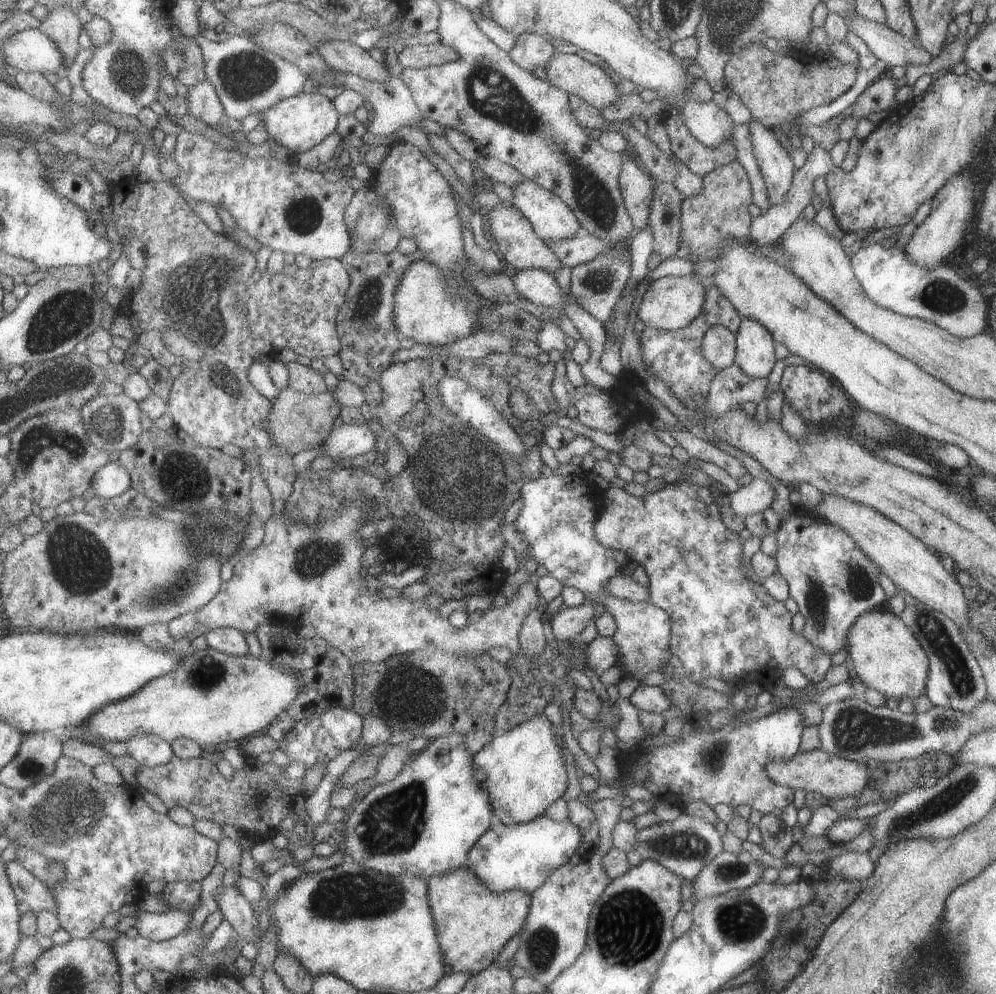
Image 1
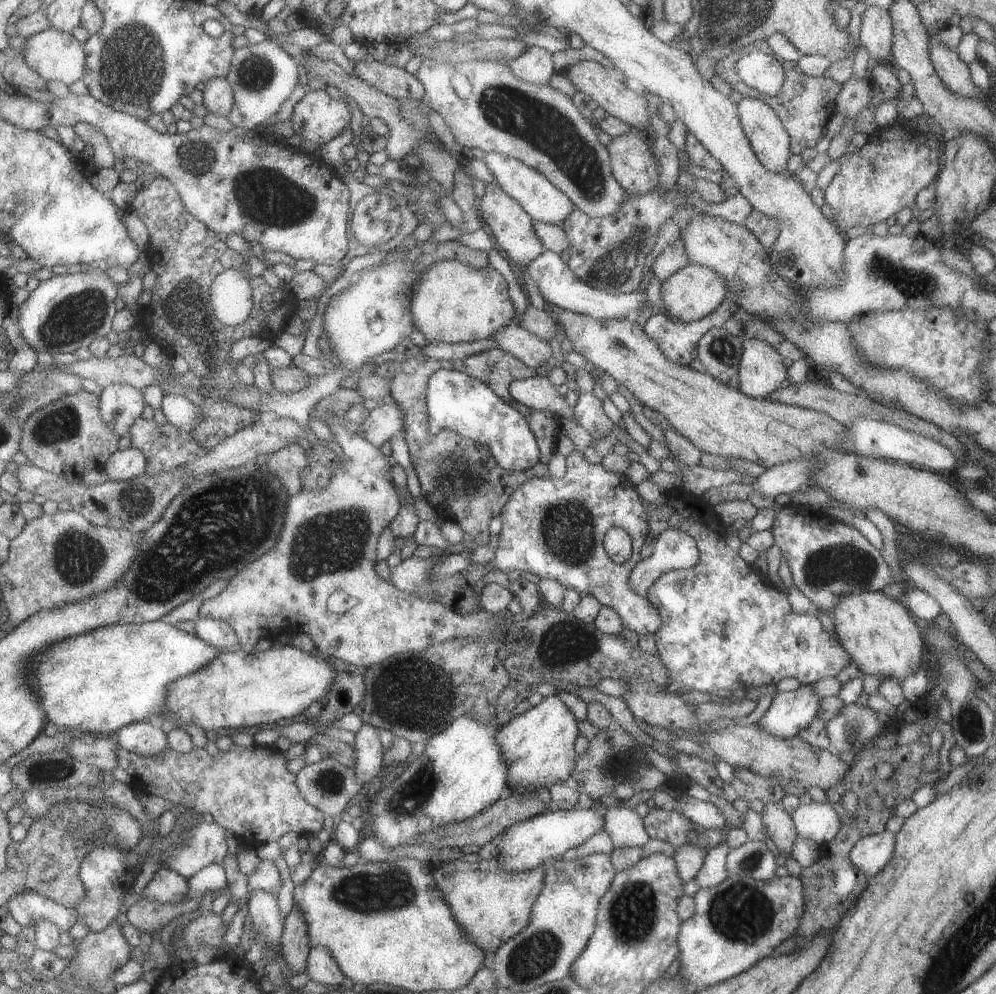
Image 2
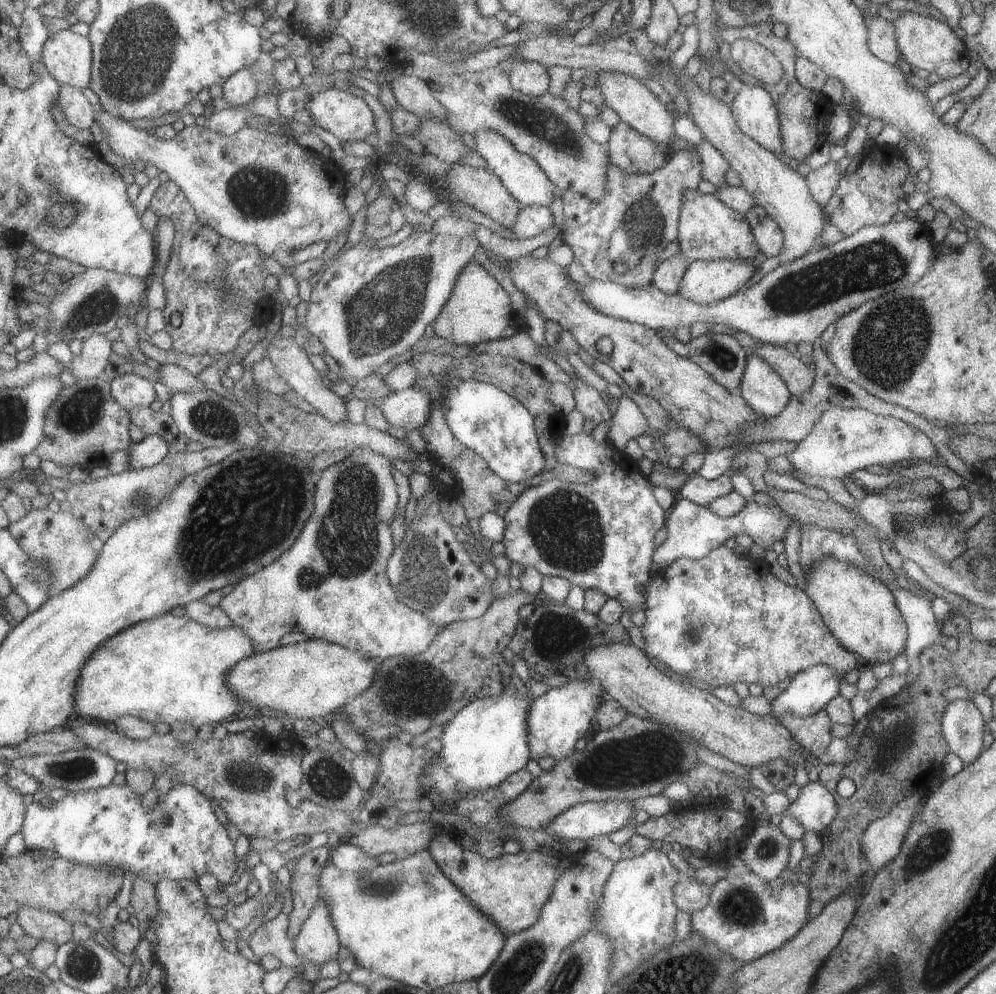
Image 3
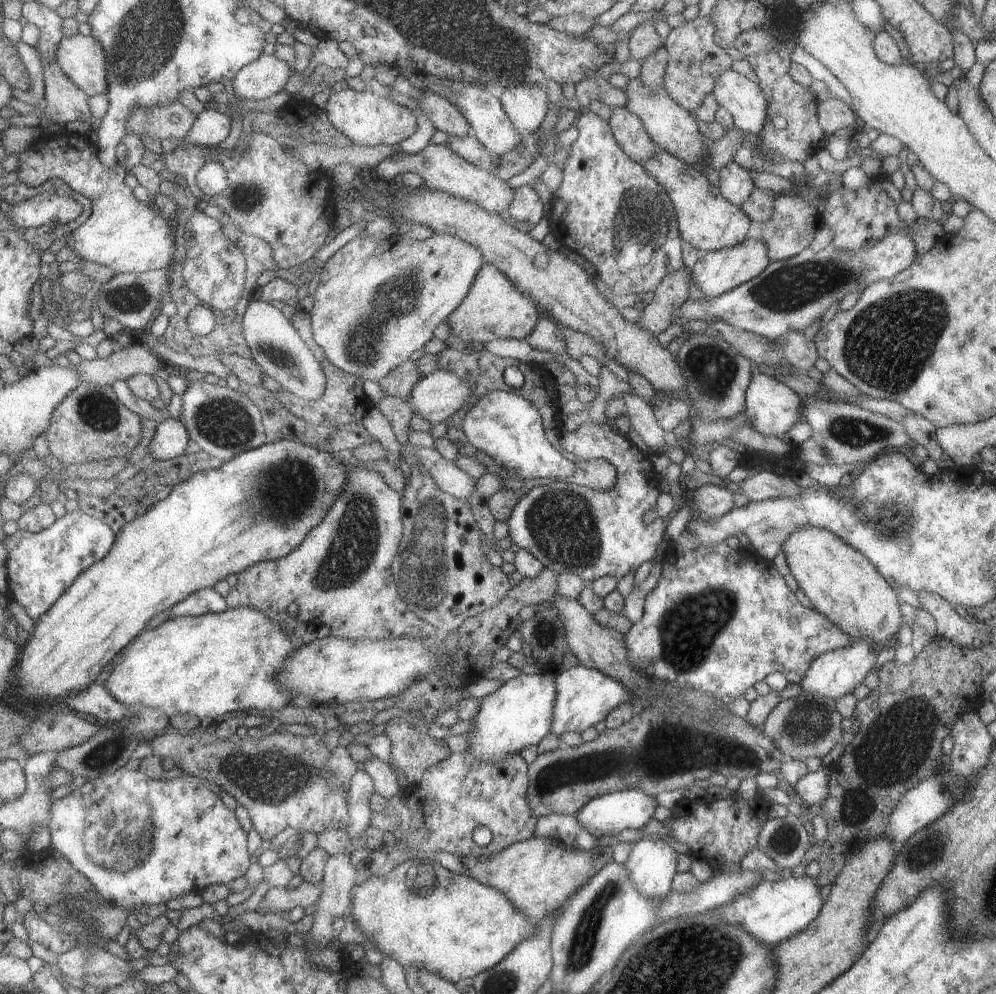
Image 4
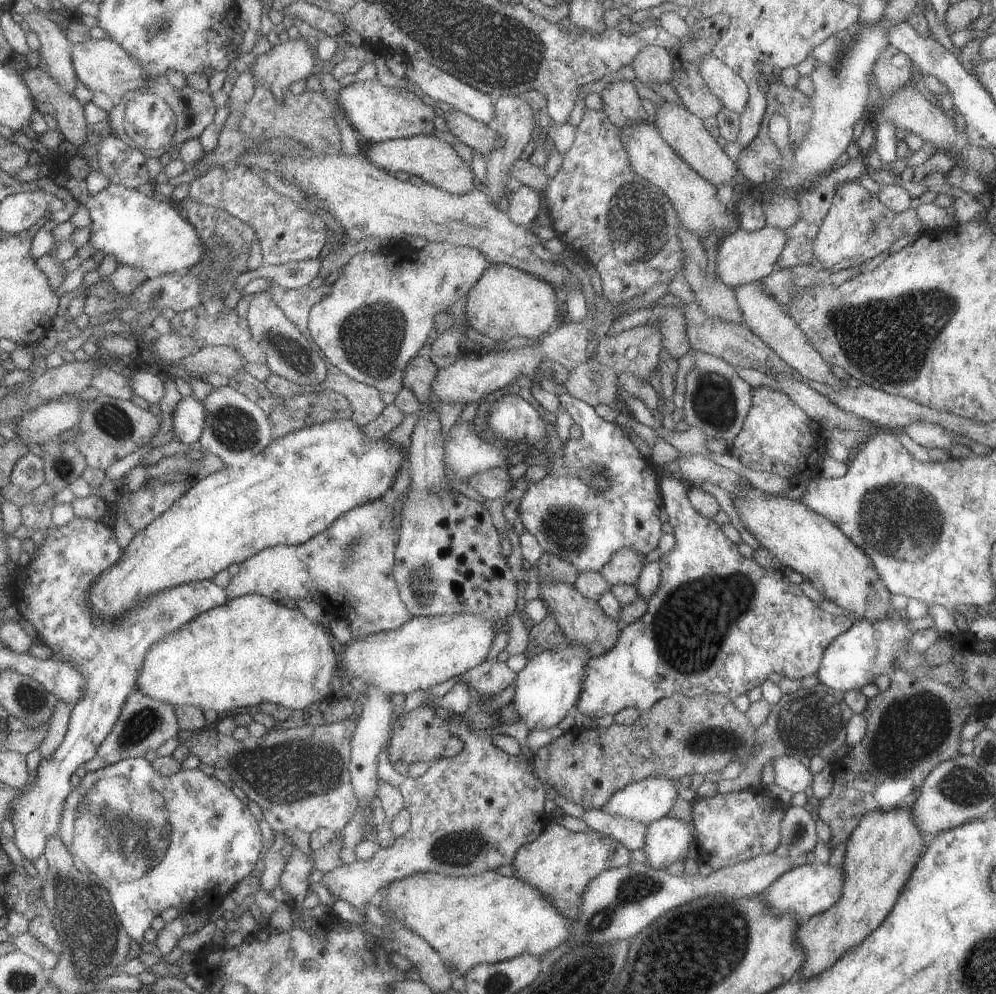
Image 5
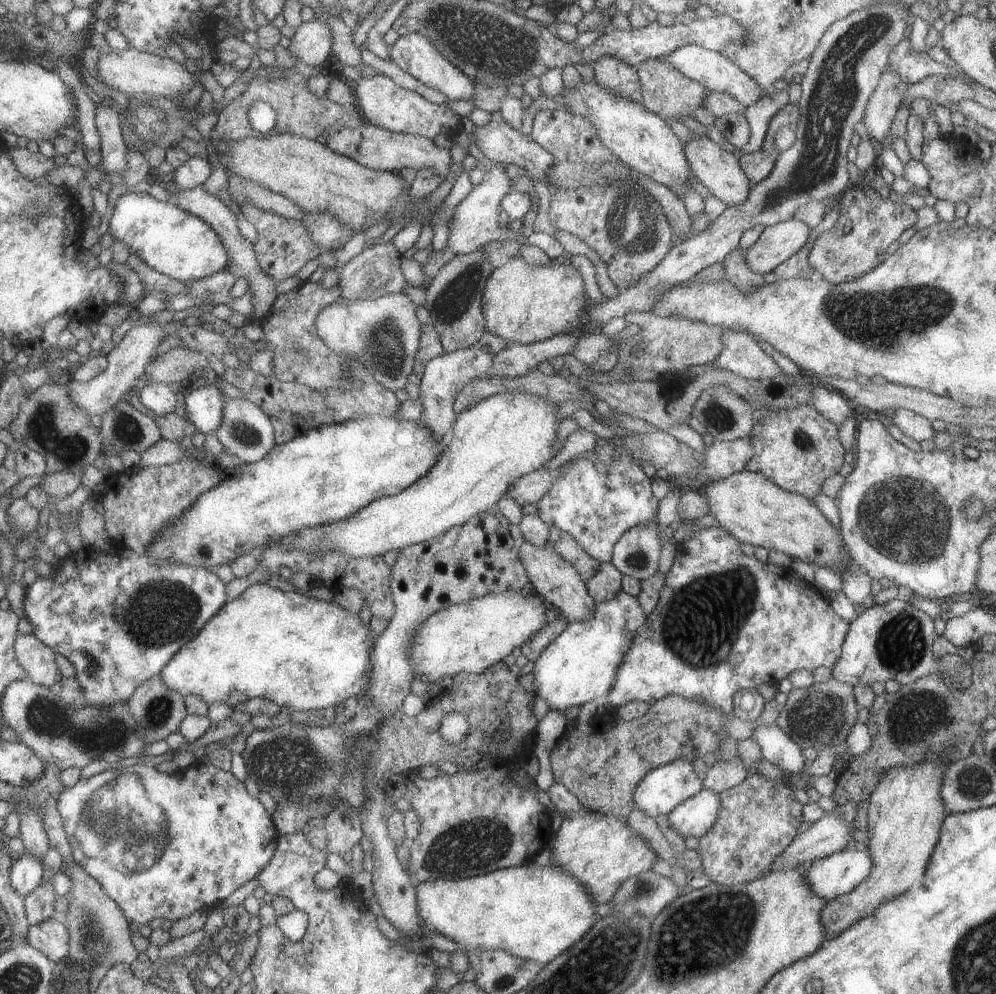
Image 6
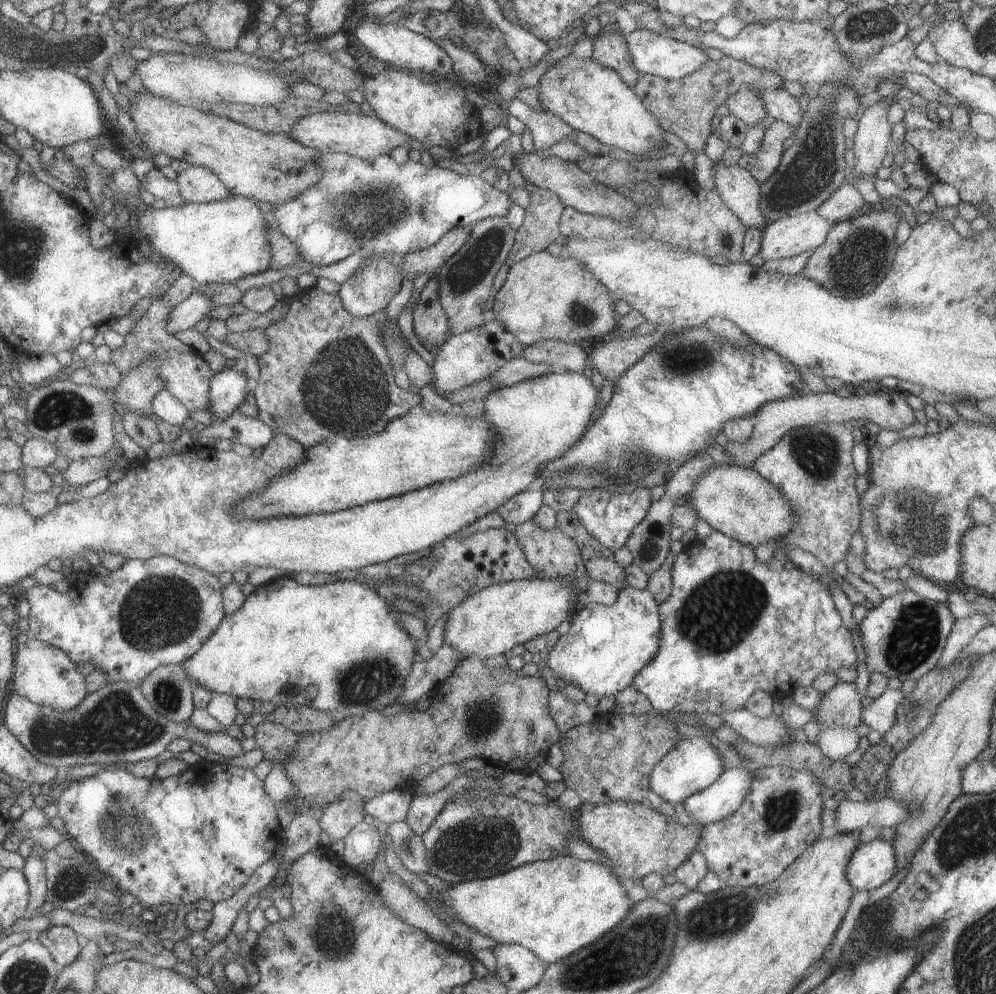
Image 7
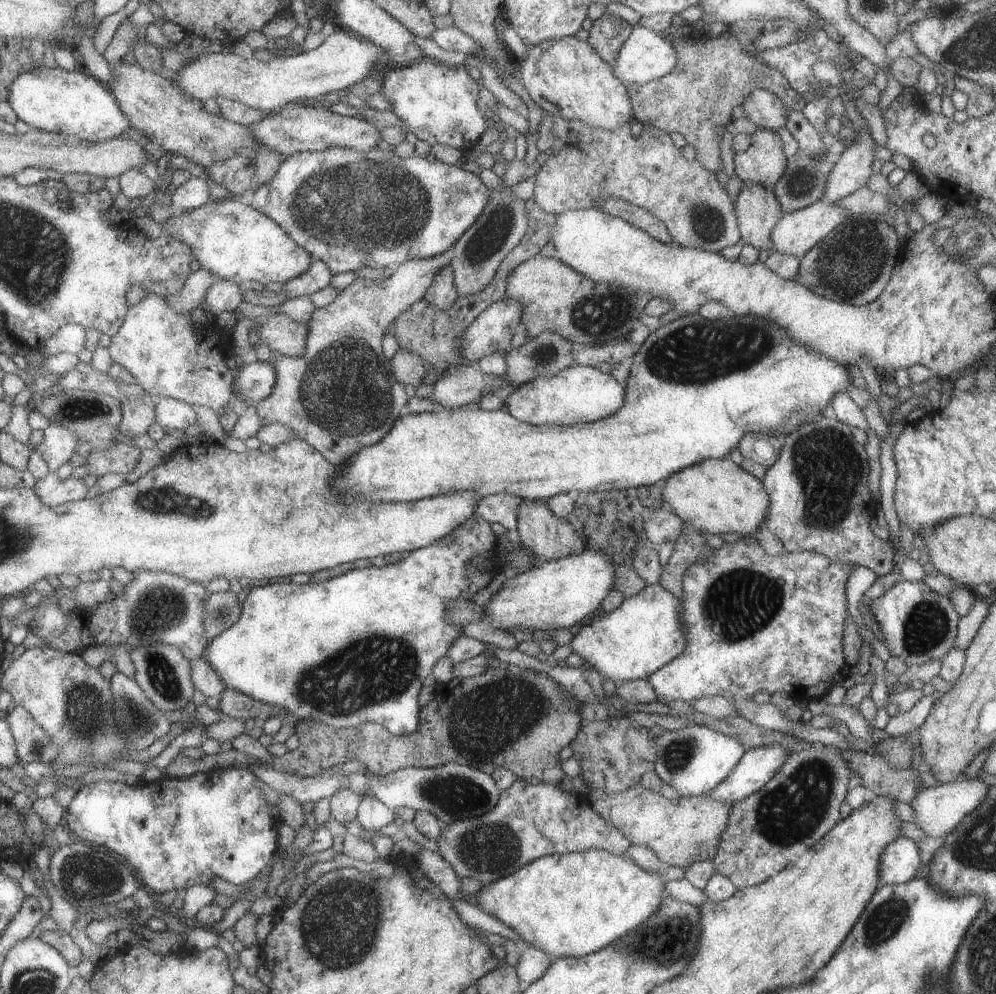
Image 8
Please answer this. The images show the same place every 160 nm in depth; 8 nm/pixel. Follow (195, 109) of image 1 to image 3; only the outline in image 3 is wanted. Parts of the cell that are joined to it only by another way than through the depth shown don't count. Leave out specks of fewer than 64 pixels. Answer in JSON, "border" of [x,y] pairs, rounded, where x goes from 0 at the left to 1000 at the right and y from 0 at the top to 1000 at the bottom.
{"border":[[[248,68],[231,76],[230,80],[223,85],[217,94],[228,103],[239,108],[240,106],[248,106],[254,99],[258,99],[258,92],[256,77],[251,68]]]}

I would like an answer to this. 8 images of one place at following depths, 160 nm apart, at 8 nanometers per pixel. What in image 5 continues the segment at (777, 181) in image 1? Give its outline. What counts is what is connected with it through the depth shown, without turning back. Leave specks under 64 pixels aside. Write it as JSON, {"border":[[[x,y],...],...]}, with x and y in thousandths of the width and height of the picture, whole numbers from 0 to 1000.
{"border":[[[710,54],[702,62],[702,76],[727,109],[744,115],[750,105],[750,87],[732,66]]]}

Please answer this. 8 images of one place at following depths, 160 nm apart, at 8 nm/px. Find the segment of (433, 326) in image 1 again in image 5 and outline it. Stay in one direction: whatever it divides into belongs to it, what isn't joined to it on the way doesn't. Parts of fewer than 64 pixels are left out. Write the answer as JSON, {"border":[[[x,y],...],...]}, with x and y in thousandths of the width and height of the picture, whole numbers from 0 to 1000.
{"border":[[[506,265],[493,266],[464,304],[469,329],[497,343],[516,338],[543,340],[566,321],[564,299],[560,299],[553,286]]]}

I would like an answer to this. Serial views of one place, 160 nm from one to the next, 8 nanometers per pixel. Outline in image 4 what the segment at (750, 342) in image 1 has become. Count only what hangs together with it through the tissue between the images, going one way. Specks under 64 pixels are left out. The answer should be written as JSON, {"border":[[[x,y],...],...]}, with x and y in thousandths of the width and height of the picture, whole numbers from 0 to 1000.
{"border":[[[756,370],[752,388],[748,392],[748,416],[754,423],[754,430],[764,439],[778,439],[785,443],[786,438],[803,423],[805,419],[804,400],[776,378]]]}

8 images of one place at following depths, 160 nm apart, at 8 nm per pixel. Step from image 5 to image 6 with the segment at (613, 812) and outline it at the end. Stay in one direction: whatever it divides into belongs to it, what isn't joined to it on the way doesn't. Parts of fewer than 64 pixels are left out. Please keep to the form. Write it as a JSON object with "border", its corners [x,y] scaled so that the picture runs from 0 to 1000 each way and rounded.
{"border":[[[676,765],[671,769],[660,771],[653,777],[650,777],[636,797],[636,814],[648,817],[650,821],[658,823],[658,821],[670,820],[678,811],[684,809],[703,797],[706,794],[706,785],[702,784],[696,776],[696,766],[694,765]]]}

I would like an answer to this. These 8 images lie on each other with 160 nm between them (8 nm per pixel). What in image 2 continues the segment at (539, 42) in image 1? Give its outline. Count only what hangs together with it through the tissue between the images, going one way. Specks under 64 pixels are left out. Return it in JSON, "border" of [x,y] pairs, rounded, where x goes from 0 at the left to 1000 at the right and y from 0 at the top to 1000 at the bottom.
{"border":[[[527,47],[510,65],[518,77],[533,85],[549,86],[553,74],[557,75],[554,54],[545,47]]]}

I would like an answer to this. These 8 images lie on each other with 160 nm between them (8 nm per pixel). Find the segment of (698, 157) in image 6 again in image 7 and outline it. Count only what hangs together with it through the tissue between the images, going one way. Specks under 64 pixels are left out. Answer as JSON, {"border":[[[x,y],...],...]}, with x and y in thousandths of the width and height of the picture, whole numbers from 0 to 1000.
{"border":[[[724,162],[715,164],[718,171],[716,188],[720,191],[724,203],[736,213],[746,227],[760,229],[765,234],[768,229],[768,217],[764,217],[762,213],[763,185],[740,165],[728,167]]]}

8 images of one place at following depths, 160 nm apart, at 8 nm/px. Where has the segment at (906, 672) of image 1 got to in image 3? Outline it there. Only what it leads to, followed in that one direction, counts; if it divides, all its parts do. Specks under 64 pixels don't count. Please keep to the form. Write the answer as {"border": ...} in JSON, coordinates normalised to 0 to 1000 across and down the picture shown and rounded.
{"border":[[[834,560],[825,561],[817,566],[814,572],[808,574],[808,584],[808,597],[824,619],[832,636],[846,652],[862,660],[865,669],[877,670],[894,667],[906,655],[908,656],[910,628],[892,590],[860,573],[860,570],[843,566]]]}

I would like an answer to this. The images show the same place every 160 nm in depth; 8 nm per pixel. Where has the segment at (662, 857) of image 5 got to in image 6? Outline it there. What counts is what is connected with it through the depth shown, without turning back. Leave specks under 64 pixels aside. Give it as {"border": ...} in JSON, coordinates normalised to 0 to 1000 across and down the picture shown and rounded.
{"border":[[[706,793],[697,801],[678,811],[668,823],[674,835],[684,843],[707,841],[722,819],[722,799]]]}

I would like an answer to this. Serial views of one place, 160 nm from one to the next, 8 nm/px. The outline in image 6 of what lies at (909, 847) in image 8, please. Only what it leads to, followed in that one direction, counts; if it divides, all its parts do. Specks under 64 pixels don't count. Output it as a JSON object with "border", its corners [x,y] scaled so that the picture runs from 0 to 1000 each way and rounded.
{"border":[[[868,851],[858,854],[845,854],[833,861],[816,865],[806,881],[812,895],[834,906],[840,901],[850,900],[874,877],[874,863]]]}

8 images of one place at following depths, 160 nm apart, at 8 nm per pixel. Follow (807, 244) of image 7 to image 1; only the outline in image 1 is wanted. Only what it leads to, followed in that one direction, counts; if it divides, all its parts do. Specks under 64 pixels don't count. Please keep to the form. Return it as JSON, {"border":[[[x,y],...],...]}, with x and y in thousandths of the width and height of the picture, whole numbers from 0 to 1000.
{"border":[[[668,278],[651,284],[650,292],[644,298],[644,304],[640,308],[640,321],[647,328],[654,328],[660,332],[679,332],[694,326],[694,322],[702,316],[706,304],[708,304],[708,288],[699,278]]]}

